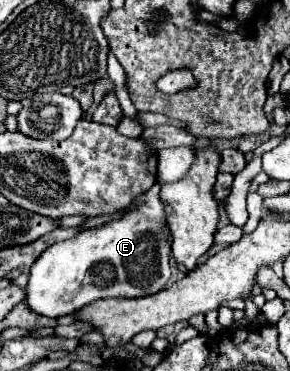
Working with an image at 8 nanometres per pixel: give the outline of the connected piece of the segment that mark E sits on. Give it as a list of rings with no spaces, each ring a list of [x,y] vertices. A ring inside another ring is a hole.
[[[153,185],[147,193],[141,193],[135,199],[131,209],[119,221],[111,221],[97,229],[87,229],[67,241],[51,245],[45,253],[41,253],[41,257],[37,257],[29,269],[29,283],[25,287],[25,301],[29,309],[43,317],[63,317],[79,311],[81,307],[97,299],[105,299],[105,297],[131,299],[131,297],[143,297],[161,291],[167,279],[171,277],[171,265],[169,265],[171,245],[163,237],[163,227],[167,227],[165,209],[159,199],[159,185]],[[141,207],[145,207],[143,213],[139,211]]]

